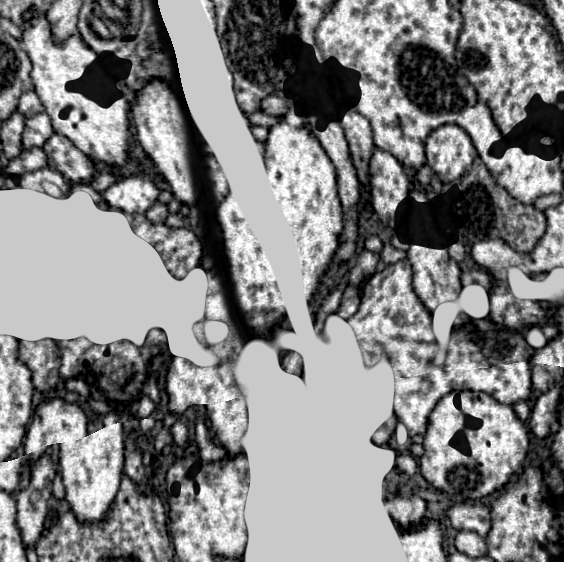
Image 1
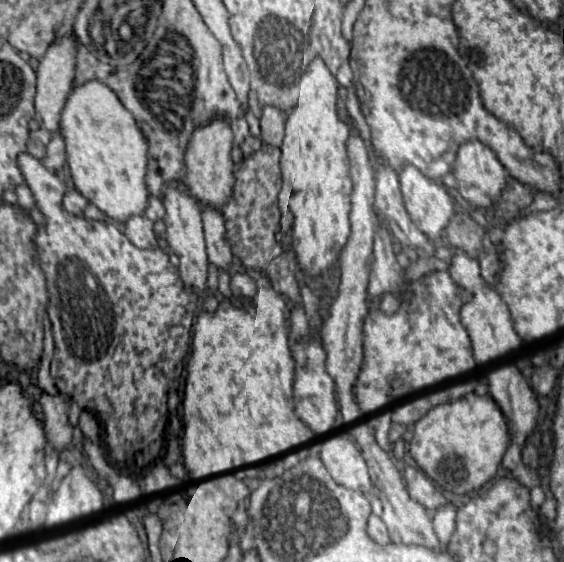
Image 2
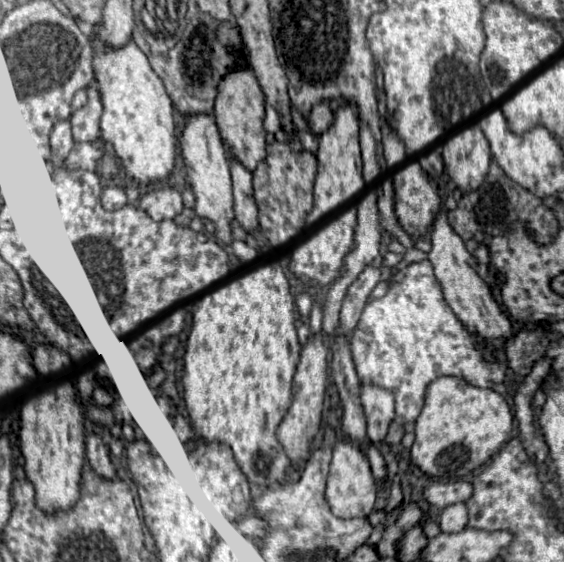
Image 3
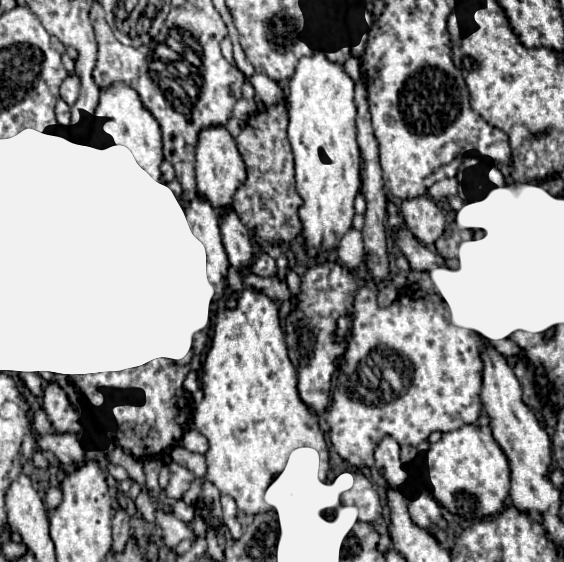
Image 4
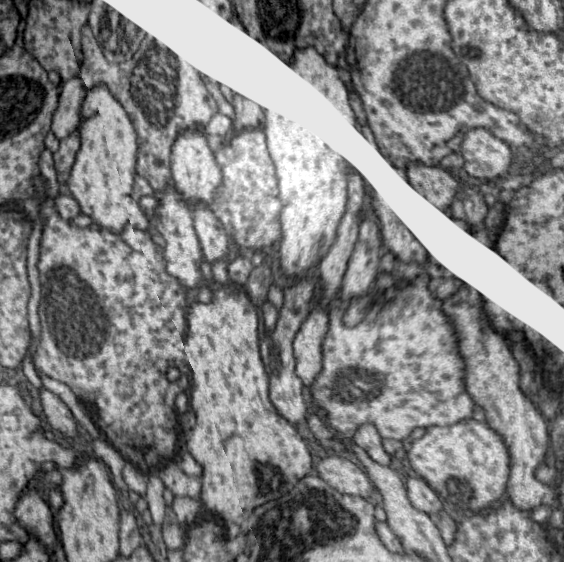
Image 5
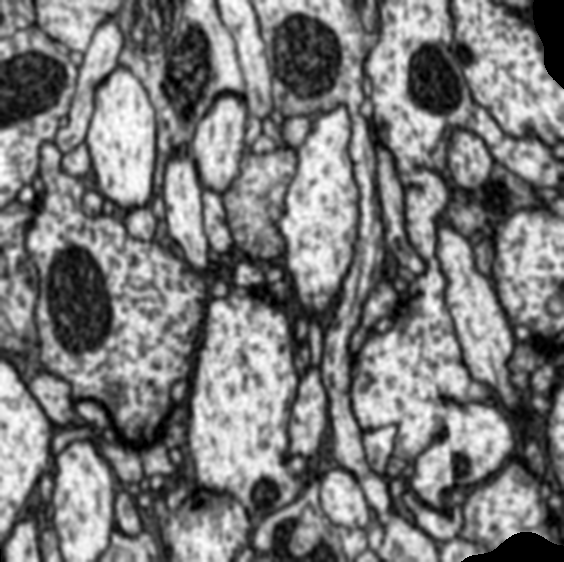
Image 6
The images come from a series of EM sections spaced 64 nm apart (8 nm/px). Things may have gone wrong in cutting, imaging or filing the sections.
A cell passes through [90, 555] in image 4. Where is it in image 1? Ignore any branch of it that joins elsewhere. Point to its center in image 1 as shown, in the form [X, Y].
[92, 445]

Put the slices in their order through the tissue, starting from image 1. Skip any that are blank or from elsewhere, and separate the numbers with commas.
1, 3, 6, 2, 5, 4

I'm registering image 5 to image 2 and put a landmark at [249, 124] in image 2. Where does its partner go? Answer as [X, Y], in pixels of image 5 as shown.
[227, 117]

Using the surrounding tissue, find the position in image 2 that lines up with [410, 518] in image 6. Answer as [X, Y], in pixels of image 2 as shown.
[406, 485]

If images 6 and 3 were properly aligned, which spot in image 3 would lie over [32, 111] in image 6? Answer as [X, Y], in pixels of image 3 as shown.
[47, 89]

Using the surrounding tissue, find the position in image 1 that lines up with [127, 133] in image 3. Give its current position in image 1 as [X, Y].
[85, 132]

